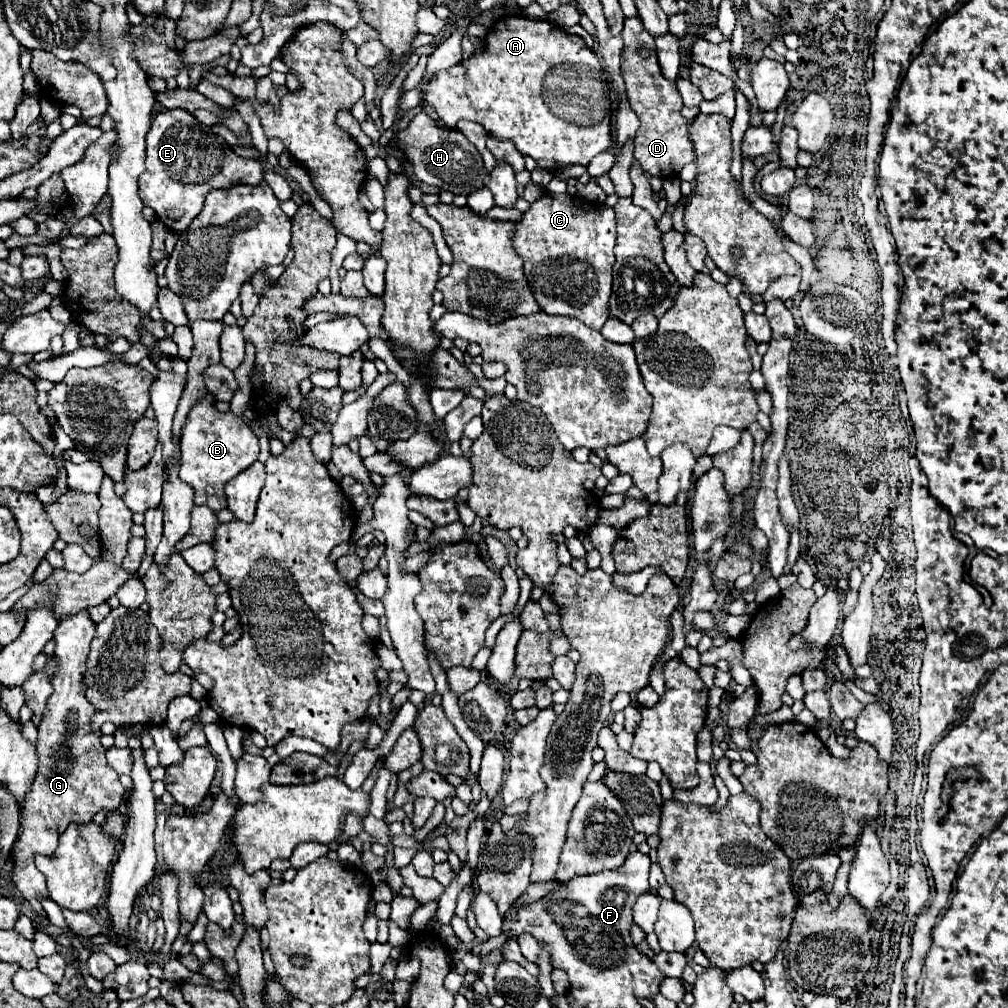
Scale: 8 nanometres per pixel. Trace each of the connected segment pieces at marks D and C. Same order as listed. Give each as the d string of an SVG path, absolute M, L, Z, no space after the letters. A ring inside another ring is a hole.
M639 17L625 19L625 27L621 31L623 51L621 51L621 75L625 81L625 91L631 109L637 113L641 125L635 135L635 159L641 163L643 171L653 177L671 177L681 171L681 167L695 159L693 145L687 131L687 119L681 115L683 101L677 95L677 87L673 81L665 79L653 45L653 37L643 27Z
M543 191L543 195L535 203L531 203L531 209L523 215L523 221L517 223L513 247L523 259L525 277L541 311L549 315L575 317L597 331L605 325L605 321L609 319L609 297L615 261L615 217L611 207L603 203L587 203L581 197L573 197L569 193L555 195Z

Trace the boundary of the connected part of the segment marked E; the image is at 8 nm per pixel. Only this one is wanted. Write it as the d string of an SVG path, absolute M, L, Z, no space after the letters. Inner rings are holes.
M169 109L165 113L159 113L153 119L153 125L147 133L147 151L145 151L145 173L139 177L139 197L143 205L151 207L157 215L157 219L175 233L183 233L193 217L203 207L205 195L211 189L217 187L231 187L237 183L247 183L247 185L259 185L263 181L263 163L255 159L245 159L239 157L223 137L215 135L211 127L199 123L189 111L185 109Z

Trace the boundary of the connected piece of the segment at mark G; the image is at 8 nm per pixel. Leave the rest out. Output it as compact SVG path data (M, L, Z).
M77 613L59 623L55 629L55 655L59 659L59 673L53 677L53 695L47 699L45 713L39 723L37 739L37 773L33 785L29 787L23 811L21 811L21 833L13 845L13 885L19 889L21 897L31 903L37 915L47 917L39 901L47 895L45 877L35 867L35 855L53 855L57 849L59 835L67 829L69 823L93 821L95 813L103 807L117 809L123 799L123 785L119 775L113 773L105 761L105 747L99 741L99 733L91 727L91 715L95 707L85 699L85 669L89 643L95 633L95 623L89 615Z

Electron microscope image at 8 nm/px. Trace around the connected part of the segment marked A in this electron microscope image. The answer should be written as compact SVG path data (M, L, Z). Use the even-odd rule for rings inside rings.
M507 15L507 17L501 17L497 19L491 29L487 31L485 35L485 49L483 53L479 55L471 55L465 63L457 63L445 71L439 71L433 81L427 85L425 89L425 95L423 99L437 111L439 119L445 121L447 127L455 127L457 121L461 119L467 119L467 121L475 121L479 125L483 125L483 129L487 133L491 133L491 137L495 139L501 139L501 141L513 141L513 145L517 147L517 151L525 157L531 157L535 159L537 167L541 169L563 169L563 167L571 167L571 165L589 165L589 161L603 153L603 151L609 151L611 145L613 145L613 139L611 139L611 97L609 97L609 83L607 83L607 77L605 77L605 71L601 67L601 61L599 57L585 45L585 41L577 35L569 35L565 33L563 29L559 29L557 25L549 23L549 21L533 21L533 19L527 19L523 15Z

